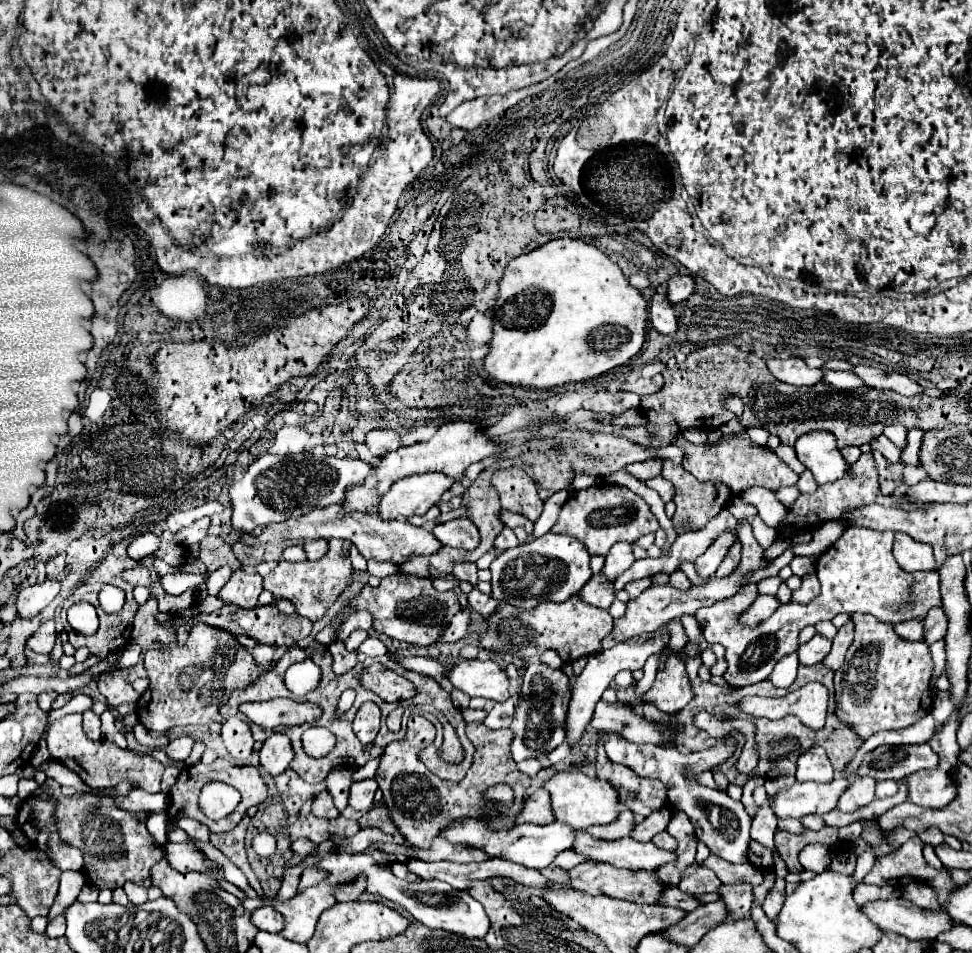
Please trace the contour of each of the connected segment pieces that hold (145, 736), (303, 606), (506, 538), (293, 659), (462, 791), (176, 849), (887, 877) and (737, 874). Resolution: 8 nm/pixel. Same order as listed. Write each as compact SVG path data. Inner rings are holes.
M137 723L134 727L134 736L139 744L151 747L151 749L155 747L165 747L169 744L168 737L161 736L159 738L153 738L141 723Z
M329 541L329 553L323 559L317 561L279 561L279 565L263 577L263 587L273 593L275 599L289 599L295 605L295 611L303 617L309 617L311 621L317 621L323 617L327 609L335 603L339 593L351 583L351 561L349 561L349 547L347 541ZM305 583L305 585L297 585Z
M505 527L501 533L499 533L499 537L495 539L495 547L499 549L499 551L503 551L503 549L507 549L507 547L515 547L519 541L517 541L517 537L515 537L515 533L509 529L509 527Z
M289 647L285 651L285 655L269 669L263 673L263 677L259 677L253 685L245 687L245 689L237 689L231 693L227 705L223 705L219 709L219 713L223 715L223 719L229 719L233 715L237 715L237 707L245 701L269 701L275 697L291 697L291 693L287 691L285 683L283 683L283 675L285 669L291 663L297 663L301 659L305 659L307 653L301 647Z
M411 715L405 738L403 741L393 741L385 747L385 753L381 755L381 763L377 767L375 781L379 783L379 789L383 791L383 803L391 813L393 825L407 841L405 845L425 849L425 847L429 847L431 839L437 837L439 829L443 829L443 825L447 825L447 821L453 821L455 817L475 817L475 815L485 817L483 815L485 791L497 783L505 783L513 789L515 801L507 809L513 815L519 813L531 779L515 767L515 761L509 751L511 729L497 729L495 731L483 723L469 723L467 725L467 737L475 747L475 761L473 761L471 769L467 771L465 779L459 783L439 779L435 773L431 773L419 761L417 751L433 743L435 736L436 729L430 721L421 715Z
M165 843L163 845L163 857L169 861L169 865L177 871L207 871L209 869L203 865L203 857L199 851L195 851L189 845L183 843Z
M911 837L907 843L901 845L891 855L885 855L875 861L873 869L867 873L863 883L873 883L873 885L895 885L895 881L911 881L911 879L929 879L929 885L937 891L939 903L943 905L943 893L947 889L953 889L953 881L947 877L947 869L935 871L931 869L925 859L923 859L923 841L919 837Z
M709 855L709 859L703 861L703 867L711 869L723 883L749 883L749 885L763 883L763 873L759 869L755 869L751 863L733 865L733 863L723 861L721 857Z

